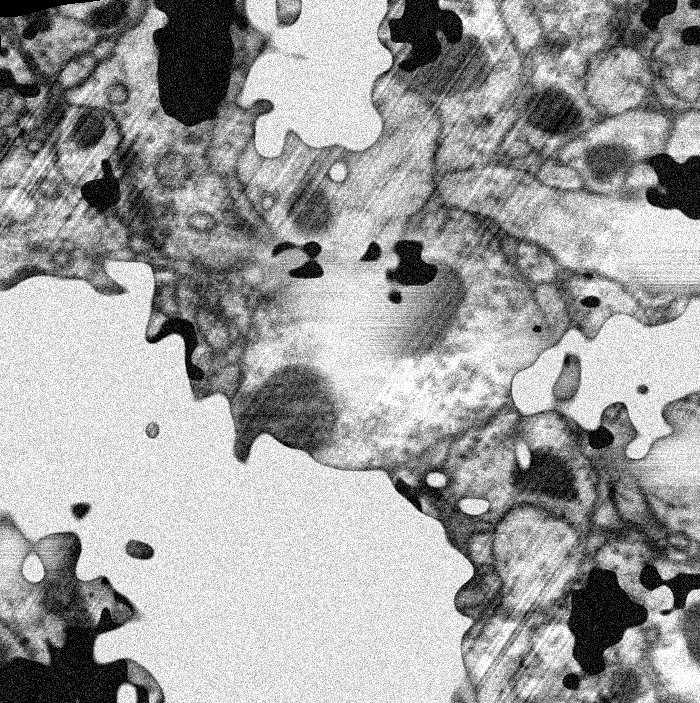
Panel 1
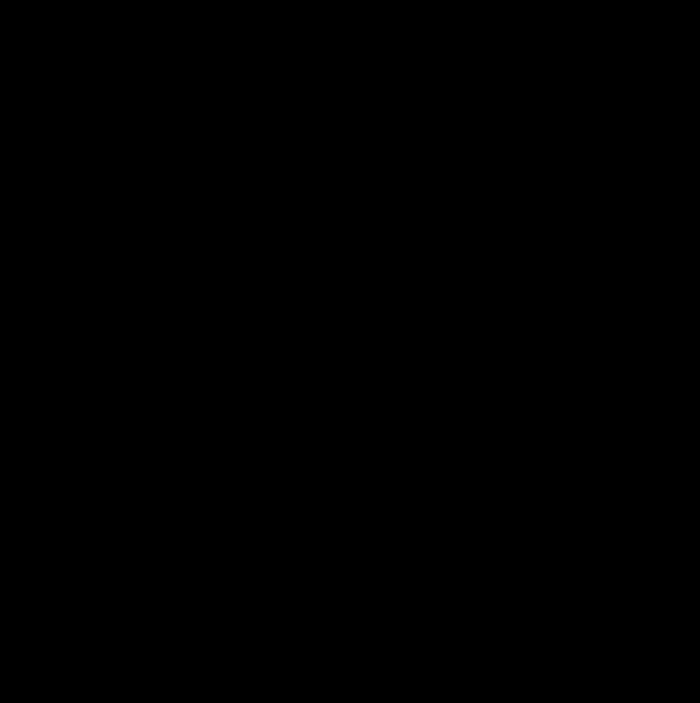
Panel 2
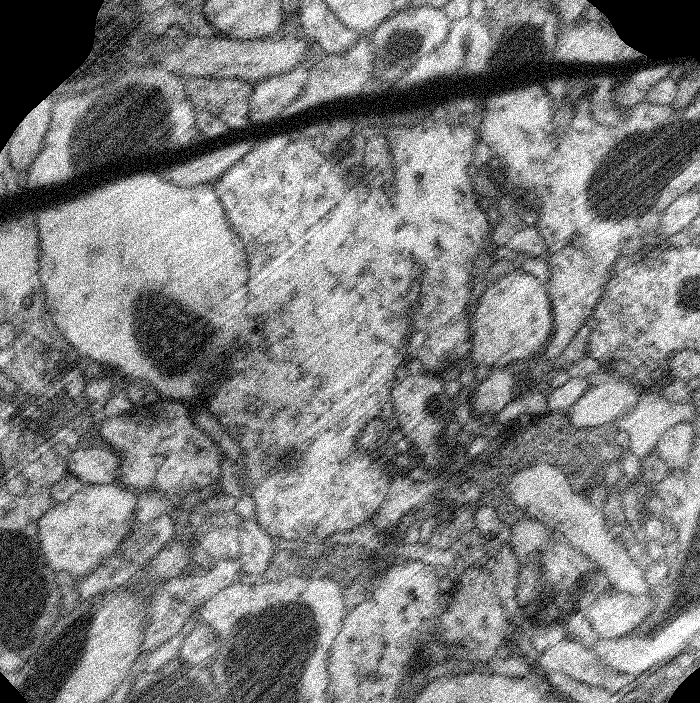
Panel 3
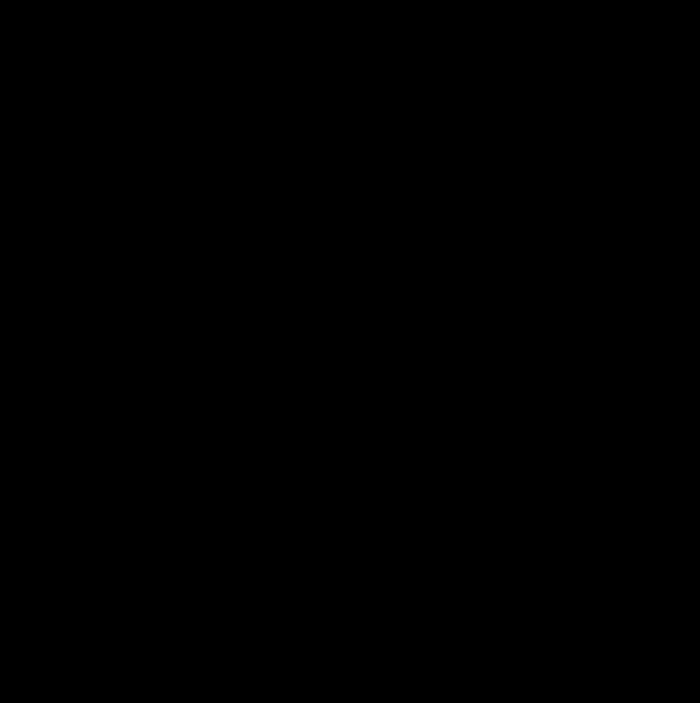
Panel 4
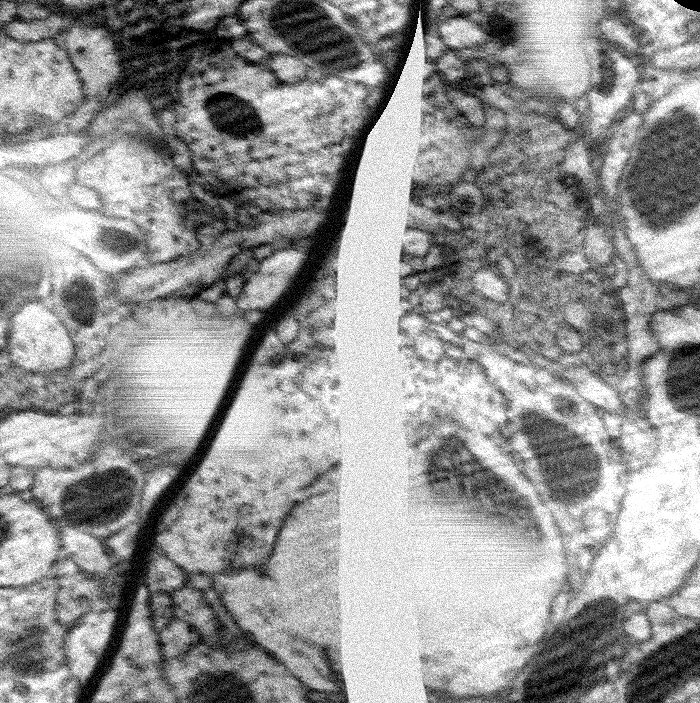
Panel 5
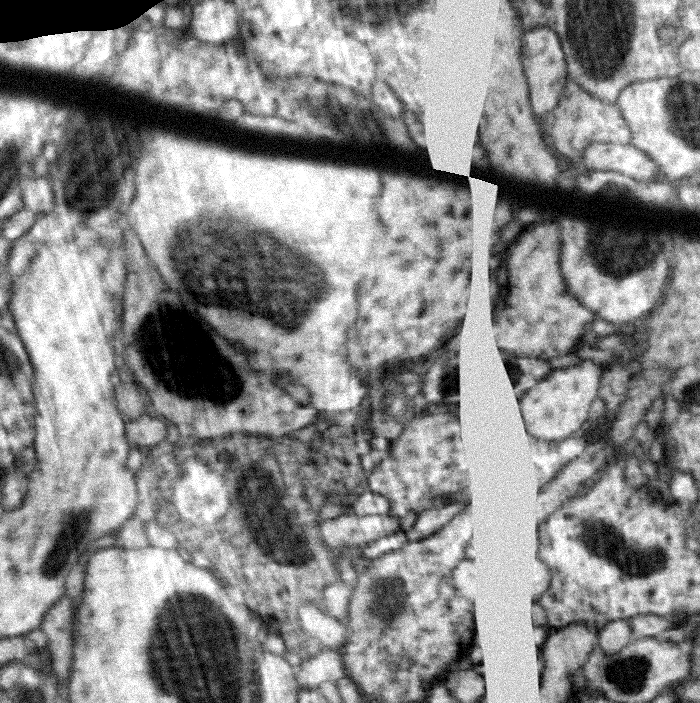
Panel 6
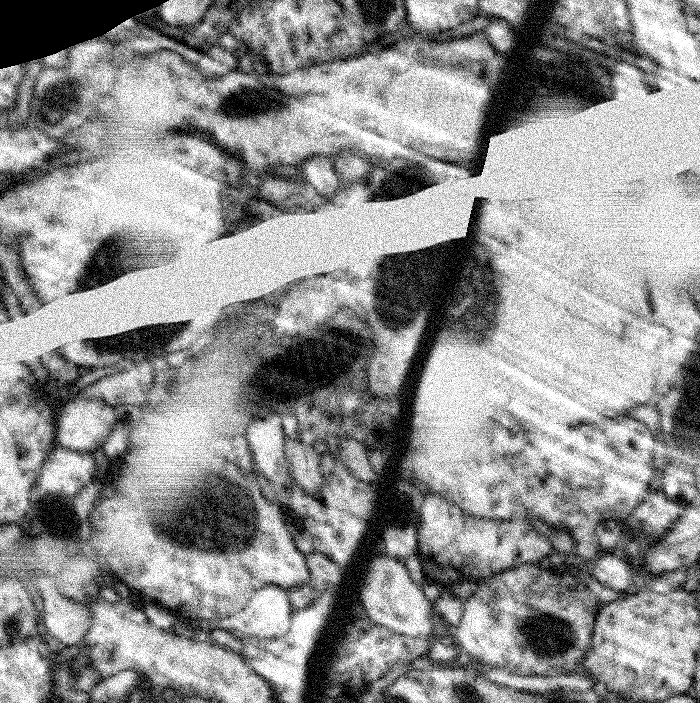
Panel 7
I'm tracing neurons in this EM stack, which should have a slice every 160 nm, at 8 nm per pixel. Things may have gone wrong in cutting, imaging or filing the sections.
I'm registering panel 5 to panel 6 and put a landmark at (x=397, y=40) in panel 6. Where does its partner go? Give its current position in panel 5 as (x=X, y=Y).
(x=141, y=693)

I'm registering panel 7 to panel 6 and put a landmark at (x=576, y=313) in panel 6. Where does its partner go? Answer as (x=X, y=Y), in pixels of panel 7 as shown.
(x=461, y=594)

